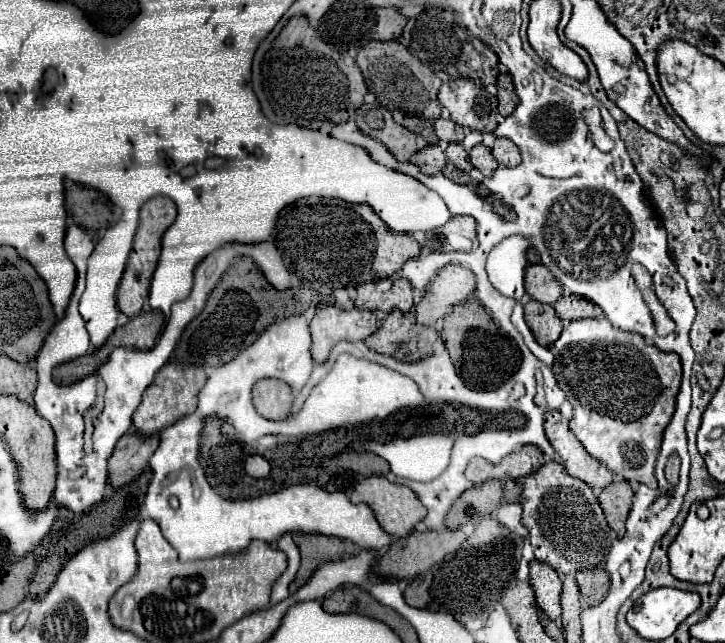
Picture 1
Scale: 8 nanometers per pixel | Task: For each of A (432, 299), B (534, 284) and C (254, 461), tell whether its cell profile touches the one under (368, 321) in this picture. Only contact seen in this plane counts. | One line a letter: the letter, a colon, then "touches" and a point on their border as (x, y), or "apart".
A: apart
B: apart
C: apart

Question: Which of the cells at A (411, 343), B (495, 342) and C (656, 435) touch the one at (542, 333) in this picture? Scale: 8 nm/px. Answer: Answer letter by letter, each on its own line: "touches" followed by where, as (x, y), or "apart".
A: apart
B: apart
C: touches (559, 335)

